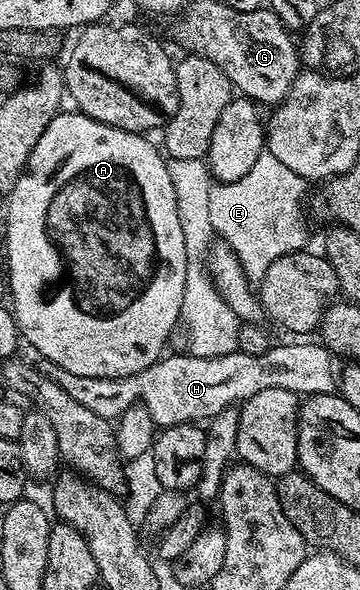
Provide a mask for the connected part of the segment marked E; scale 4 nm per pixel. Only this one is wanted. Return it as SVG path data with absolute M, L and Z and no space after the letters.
M264 149L255 166L241 180L211 184L208 211L215 234L237 255L247 278L259 282L271 263L307 246L308 231L302 225L300 203L306 182Z

